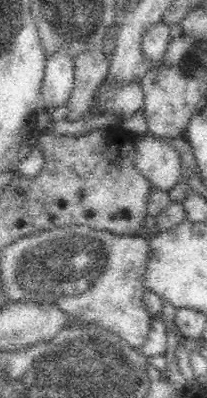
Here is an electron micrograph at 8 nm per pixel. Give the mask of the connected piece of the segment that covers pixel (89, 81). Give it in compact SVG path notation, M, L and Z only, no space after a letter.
M102 49L86 51L74 59L74 87L70 93L70 99L66 101L68 115L66 121L80 121L86 117L90 109L90 101L98 89L98 83L108 77L108 61L102 55Z

